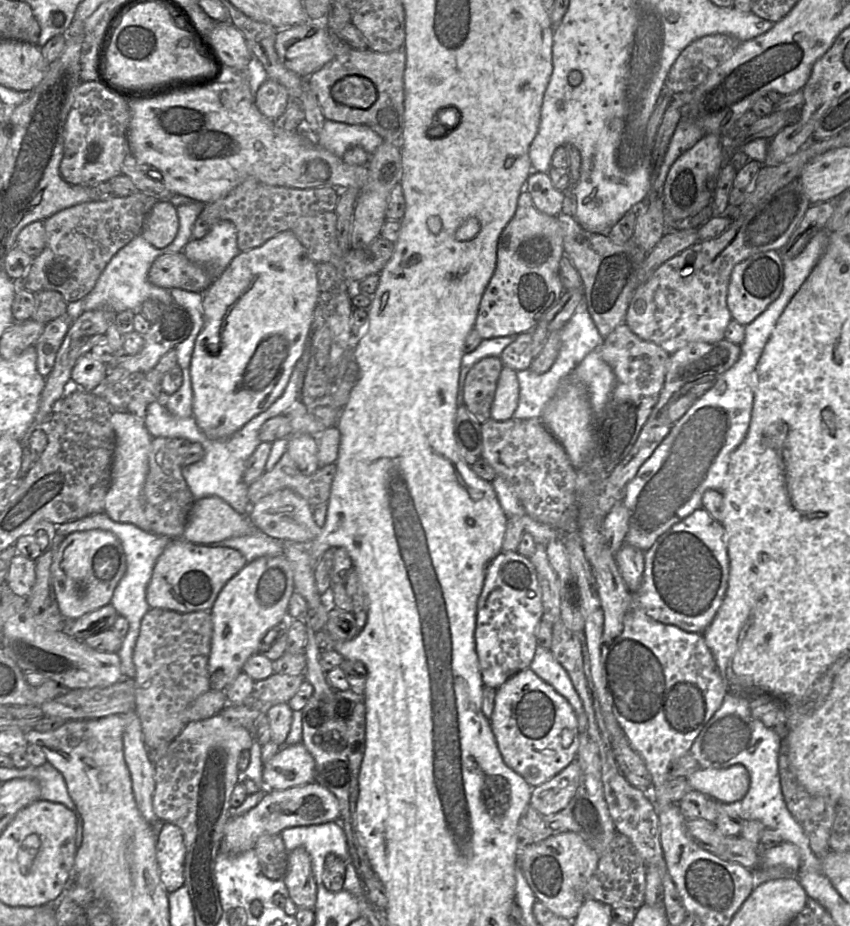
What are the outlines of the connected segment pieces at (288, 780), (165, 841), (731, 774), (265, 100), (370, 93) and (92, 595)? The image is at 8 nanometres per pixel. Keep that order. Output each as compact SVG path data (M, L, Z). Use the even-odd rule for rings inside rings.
M302 742L282 746L263 766L263 782L268 790L286 790L314 782L315 762Z
M165 822L157 836L156 857L161 881L168 893L175 892L185 883L185 855L186 848L181 829Z
M741 764L724 769L700 769L687 778L692 789L722 803L741 800L749 789L749 774Z
M267 79L255 93L258 110L273 121L286 111L290 99L287 89L271 79Z
M348 76L332 87L335 101L353 108L367 109L377 98L373 83L360 76Z
M92 529L67 535L53 555L51 580L61 614L73 621L110 604L113 592L126 572L126 557L119 539L111 532Z

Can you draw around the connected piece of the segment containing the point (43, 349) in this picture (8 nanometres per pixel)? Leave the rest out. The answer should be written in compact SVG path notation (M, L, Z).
M66 313L45 325L43 334L35 344L36 367L42 377L46 378L51 372L57 351L73 321Z

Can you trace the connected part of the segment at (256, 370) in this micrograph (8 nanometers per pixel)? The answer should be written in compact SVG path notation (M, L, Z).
M292 230L278 233L263 245L248 251L240 252L213 281L203 294L204 326L198 335L191 357L190 376L193 391L192 413L201 431L212 440L226 439L241 429L252 418L267 410L284 392L292 371L304 352L308 343L308 335L313 321L313 314L319 300L319 285L317 263L308 255L307 250L298 240Z

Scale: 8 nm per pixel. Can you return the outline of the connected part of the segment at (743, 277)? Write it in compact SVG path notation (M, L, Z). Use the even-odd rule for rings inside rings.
M778 251L755 254L735 265L731 272L727 292L727 306L732 319L747 326L775 301L784 283L784 268Z

